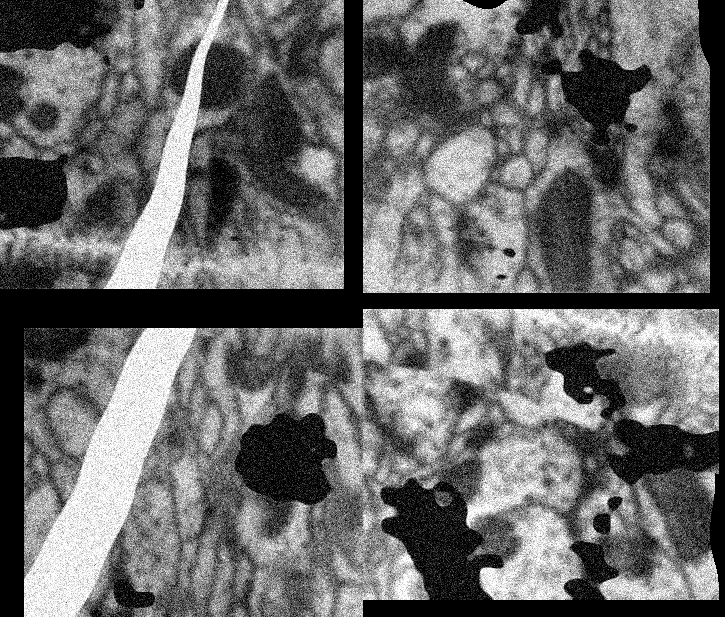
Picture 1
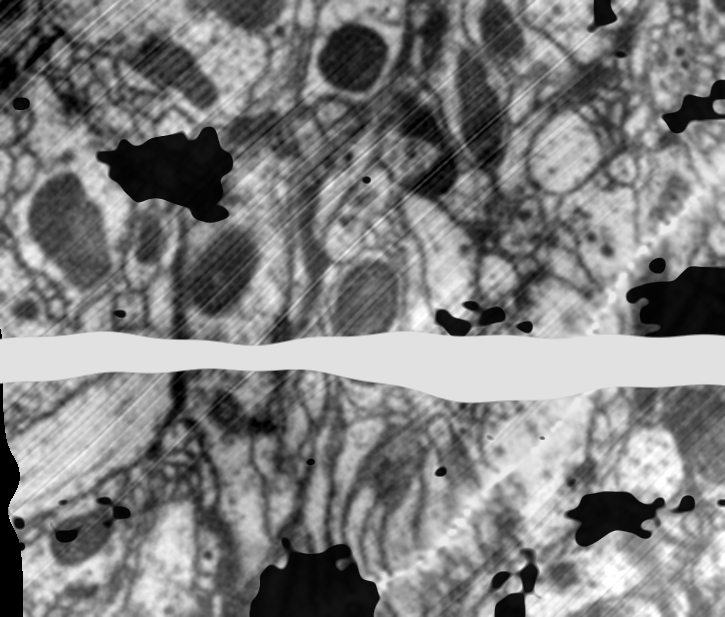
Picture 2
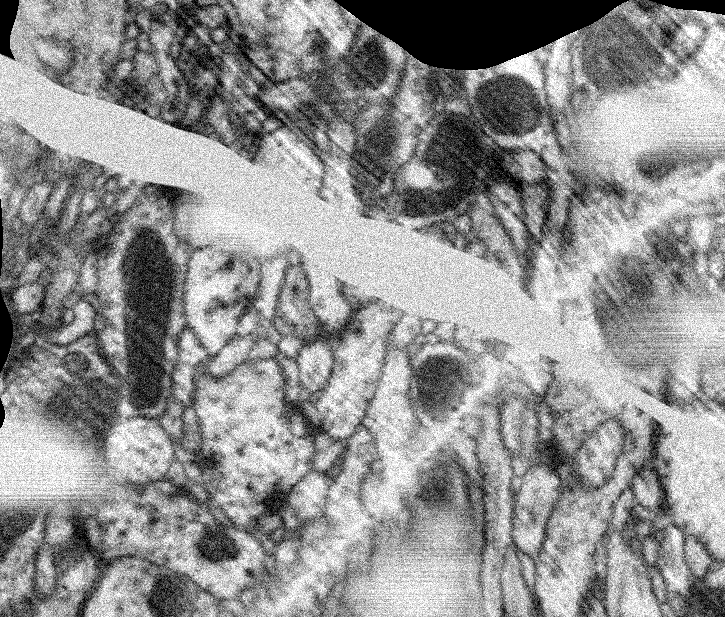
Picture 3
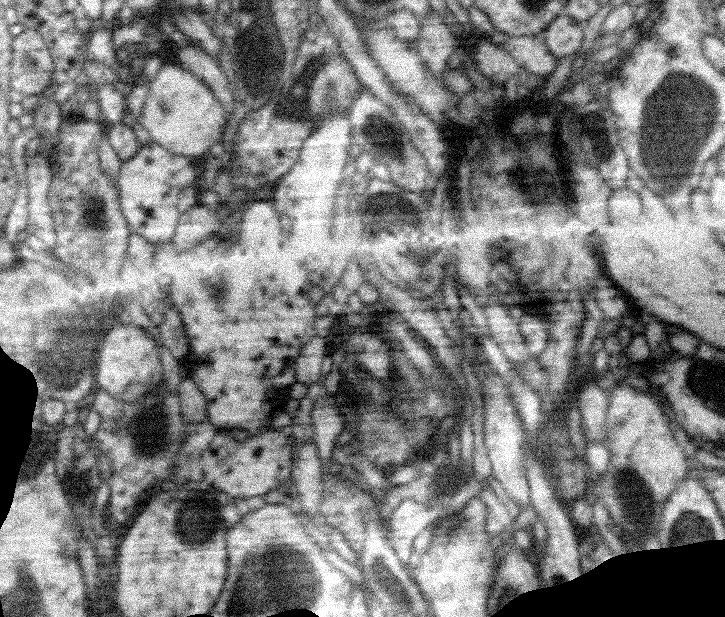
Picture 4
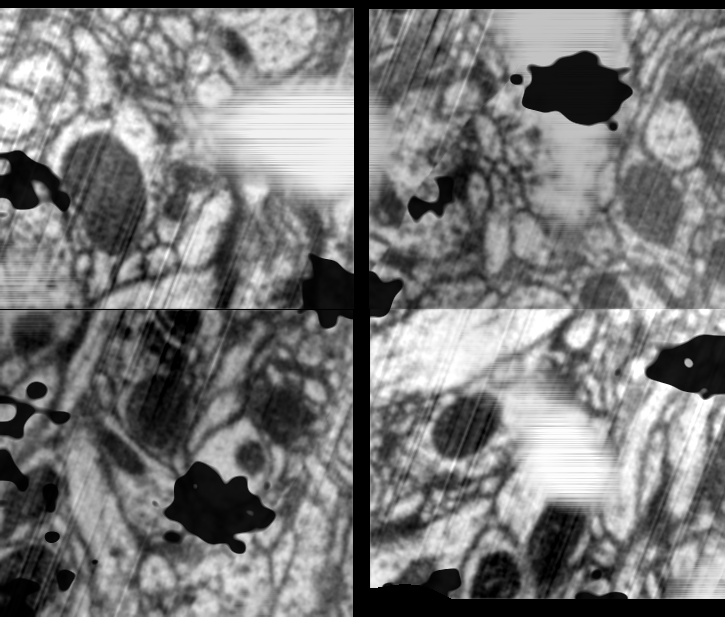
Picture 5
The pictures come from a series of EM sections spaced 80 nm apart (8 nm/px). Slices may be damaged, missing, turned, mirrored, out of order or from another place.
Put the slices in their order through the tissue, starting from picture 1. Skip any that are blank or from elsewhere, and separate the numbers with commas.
1, 3, 2, 4, 5

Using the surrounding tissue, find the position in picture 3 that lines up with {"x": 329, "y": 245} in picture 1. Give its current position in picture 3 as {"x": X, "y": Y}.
{"x": 372, "y": 310}

